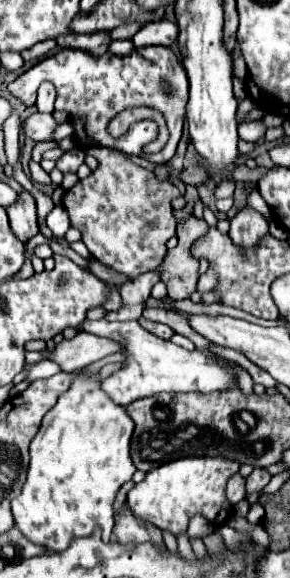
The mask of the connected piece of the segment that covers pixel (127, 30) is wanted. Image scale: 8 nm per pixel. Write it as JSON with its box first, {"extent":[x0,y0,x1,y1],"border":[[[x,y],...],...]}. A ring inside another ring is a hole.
{"extent":[109,23,141,39],"border":[[[125,23],[125,25],[119,25],[117,29],[109,31],[109,37],[111,39],[131,39],[139,29],[141,29],[141,25],[137,25],[137,23]]]}

